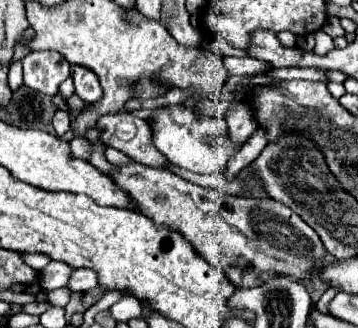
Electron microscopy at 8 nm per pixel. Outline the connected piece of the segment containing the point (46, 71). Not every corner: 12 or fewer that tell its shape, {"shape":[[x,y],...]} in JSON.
{"shape":[[56,51],[22,59],[28,89],[56,95],[70,63]]}

